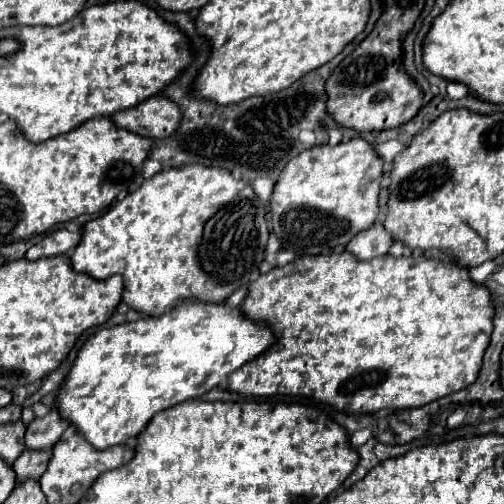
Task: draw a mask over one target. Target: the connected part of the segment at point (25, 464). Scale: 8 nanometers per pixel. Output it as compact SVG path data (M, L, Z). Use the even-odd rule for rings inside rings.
M24 450L22 456L18 456L18 460L12 464L14 472L16 472L16 482L22 484L26 480L38 480L42 476L42 472L46 470L50 460L50 452L32 452L32 450Z

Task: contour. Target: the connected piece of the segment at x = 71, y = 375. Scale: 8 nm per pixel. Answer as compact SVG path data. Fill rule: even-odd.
M182 304L160 318L144 318L112 328L102 328L88 336L84 346L78 350L76 360L58 388L54 408L76 428L94 448L104 450L134 440L140 430L150 422L150 418L170 406L180 402L200 398L214 386L222 384L234 370L238 370L248 360L262 354L274 336L270 328L262 324L252 324L242 316L238 308L228 308L222 304Z

